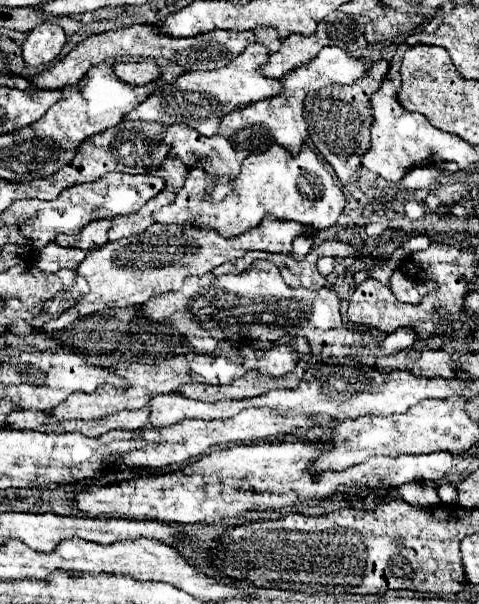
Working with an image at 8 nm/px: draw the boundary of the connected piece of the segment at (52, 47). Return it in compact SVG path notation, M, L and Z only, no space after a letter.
M41 24L33 32L29 32L23 44L23 60L27 68L45 66L59 56L67 42L67 36L61 26Z

